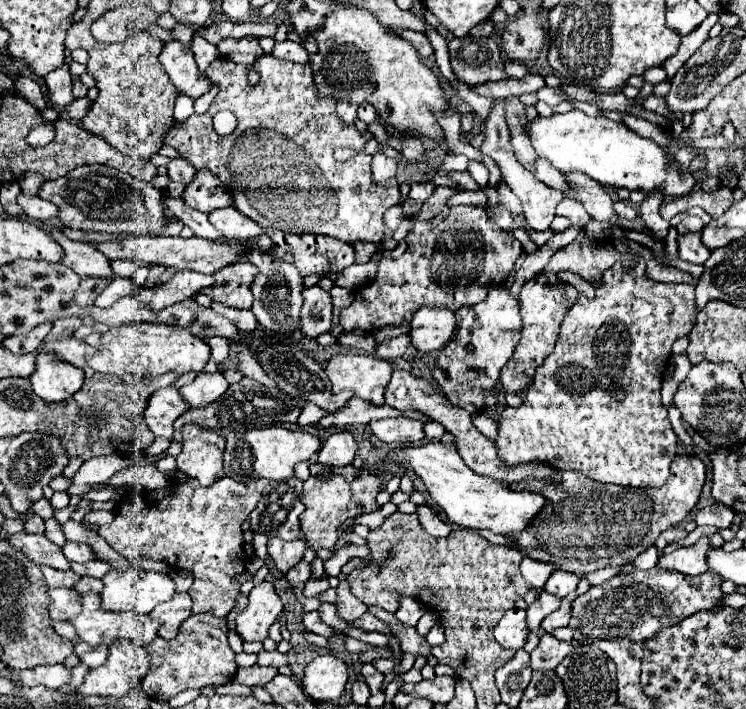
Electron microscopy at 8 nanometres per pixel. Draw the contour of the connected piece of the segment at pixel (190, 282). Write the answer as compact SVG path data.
M182 270L182 272L176 272L172 280L164 282L160 286L154 286L150 290L142 290L138 294L138 298L142 302L150 304L150 308L156 312L156 310L162 310L184 298L192 298L196 292L200 292L212 284L214 284L214 276Z

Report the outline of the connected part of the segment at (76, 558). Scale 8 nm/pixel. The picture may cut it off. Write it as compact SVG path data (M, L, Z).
M66 540L66 544L62 546L62 554L72 560L72 562L88 562L94 560L94 554L90 550L88 544L82 542L74 542L74 540Z

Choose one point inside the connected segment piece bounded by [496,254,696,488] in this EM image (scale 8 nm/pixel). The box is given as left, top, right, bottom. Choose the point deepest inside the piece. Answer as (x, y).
(594, 407)

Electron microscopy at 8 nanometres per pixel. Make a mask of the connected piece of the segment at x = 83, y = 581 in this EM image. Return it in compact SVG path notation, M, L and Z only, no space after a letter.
M80 578L80 582L74 586L74 590L78 592L78 594L86 594L86 592L102 592L102 580L98 580L98 578Z

